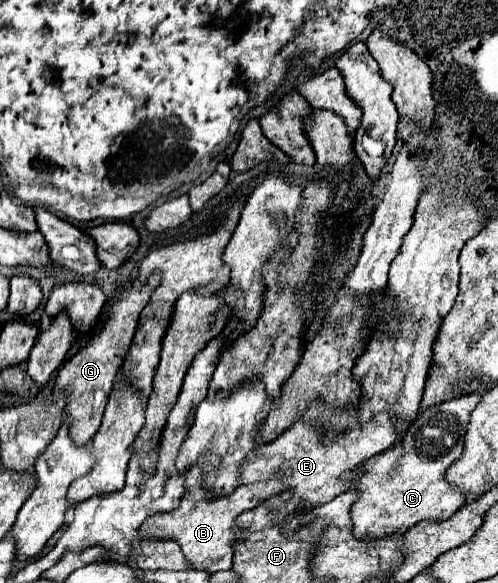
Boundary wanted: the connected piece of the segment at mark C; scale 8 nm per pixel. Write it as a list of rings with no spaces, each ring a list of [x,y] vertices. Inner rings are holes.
[[[472,392],[466,396],[454,398],[450,402],[442,402],[442,406],[438,406],[434,410],[426,410],[426,414],[420,414],[418,420],[414,420],[414,424],[406,430],[404,438],[398,444],[394,444],[386,452],[374,456],[366,464],[366,470],[362,470],[362,474],[356,474],[358,480],[354,482],[354,486],[350,486],[354,490],[358,490],[358,502],[350,510],[352,522],[354,522],[354,536],[382,538],[382,536],[390,536],[396,532],[402,534],[418,520],[450,518],[450,514],[454,514],[456,510],[460,510],[464,506],[466,496],[458,486],[454,486],[446,480],[446,470],[462,456],[466,424],[470,420],[472,410],[480,402],[480,398],[482,398],[482,394]]]

